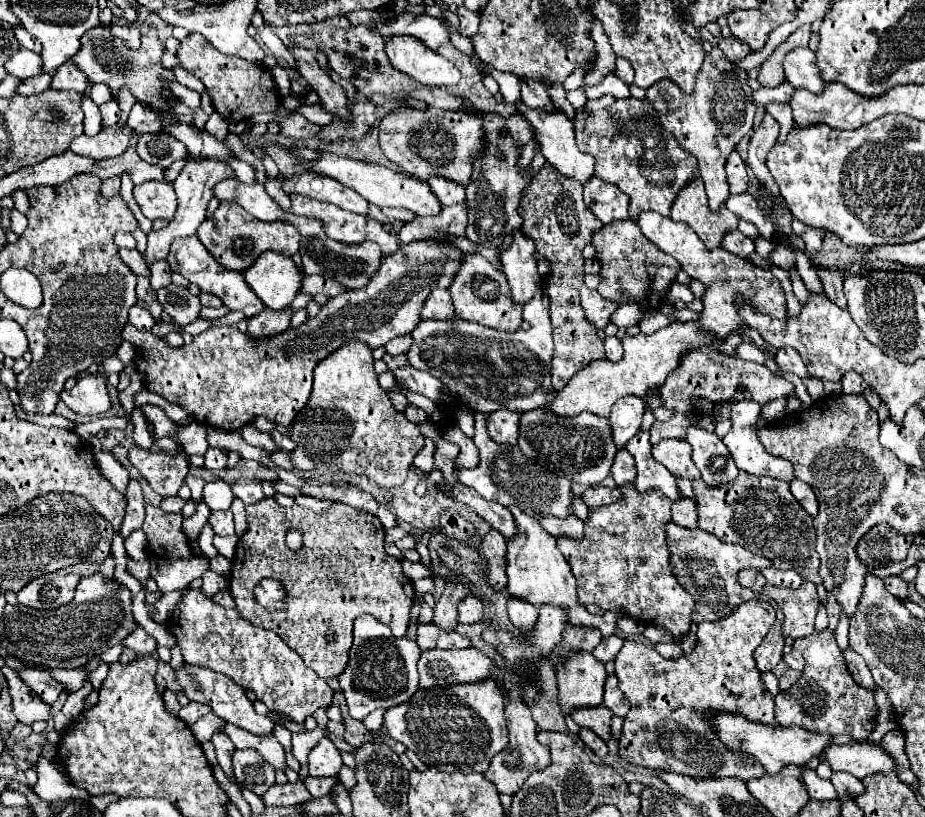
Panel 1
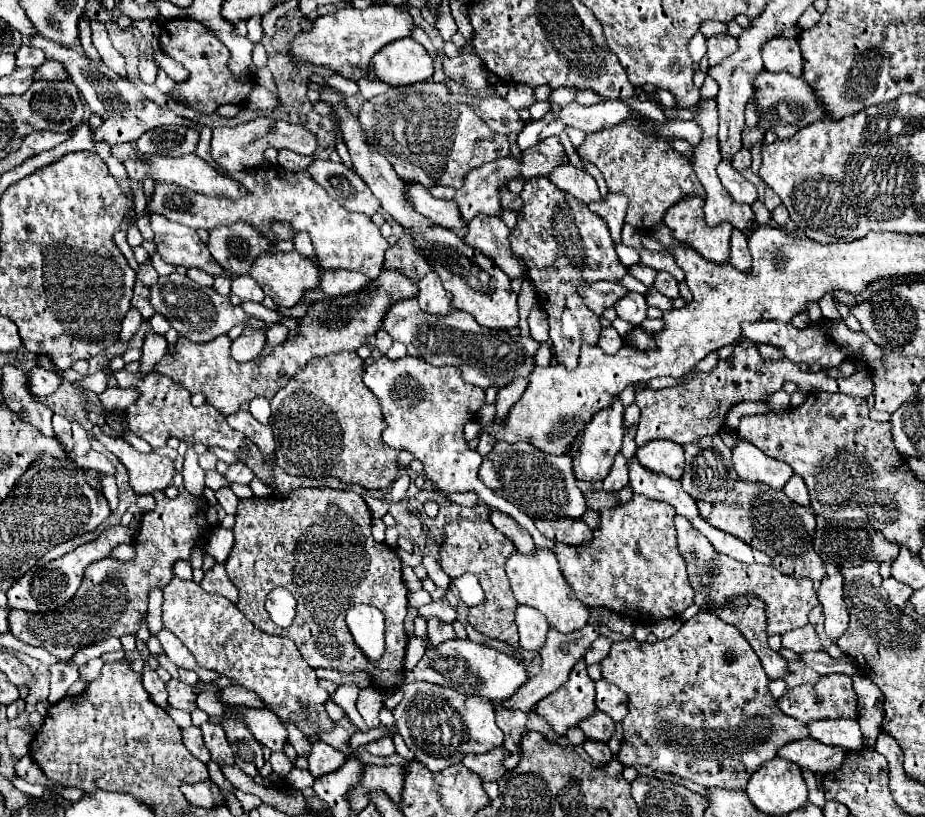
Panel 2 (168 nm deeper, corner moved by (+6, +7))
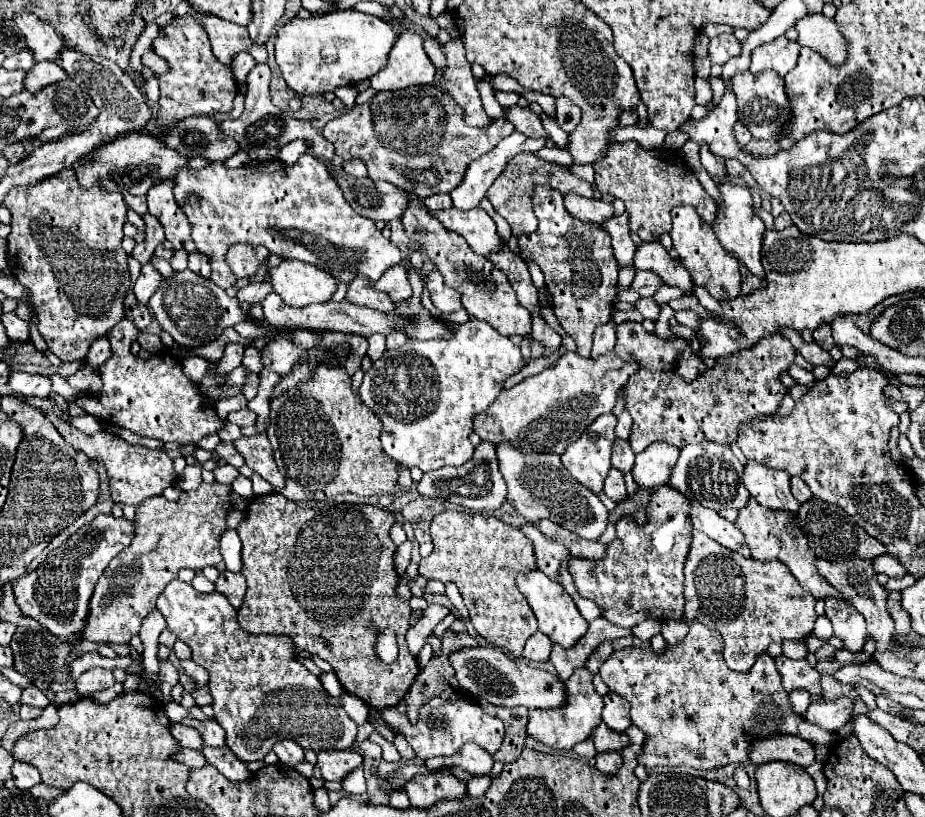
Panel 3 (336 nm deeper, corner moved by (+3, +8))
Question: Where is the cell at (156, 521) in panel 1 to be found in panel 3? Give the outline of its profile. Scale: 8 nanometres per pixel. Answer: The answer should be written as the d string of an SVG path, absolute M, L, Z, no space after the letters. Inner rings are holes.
M202 482L194 492L182 492L180 500L168 502L164 496L152 496L144 500L136 508L136 534L130 548L122 550L108 566L108 570L98 580L92 600L90 600L90 616L88 626L84 630L84 640L92 642L114 642L114 644L128 644L132 636L140 632L142 618L156 608L156 598L164 590L164 586L176 578L180 568L202 570L204 566L216 566L218 572L226 572L226 564L220 554L220 536L228 530L226 516L228 508L232 508L230 494L232 486L224 486L218 482L206 484Z

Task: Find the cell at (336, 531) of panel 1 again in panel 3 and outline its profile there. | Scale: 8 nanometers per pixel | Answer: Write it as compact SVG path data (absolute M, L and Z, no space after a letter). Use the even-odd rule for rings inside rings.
M264 494L264 496L256 496L252 498L248 510L246 510L246 520L238 526L238 536L242 540L242 562L244 562L244 570L242 574L246 576L248 582L248 590L244 596L244 604L238 610L238 622L240 628L248 634L284 634L290 636L292 642L310 654L318 654L320 658L324 658L326 662L330 662L330 666L334 668L338 680L342 680L342 688L348 690L350 694L362 698L370 708L382 710L382 708L390 708L396 706L404 694L408 692L408 688L414 684L420 666L418 666L418 658L414 654L410 654L406 640L404 640L404 618L410 618L410 606L404 600L396 598L396 584L398 584L398 574L394 570L394 550L396 544L390 538L390 528L396 524L396 518L390 510L378 508L378 506L364 506L364 504L340 504L340 506L328 506L328 508L302 508L292 500L286 500L282 494ZM378 626L392 626L396 630L396 638L398 638L398 646L400 646L400 654L396 658L396 662L392 664L384 664L374 656L374 630Z

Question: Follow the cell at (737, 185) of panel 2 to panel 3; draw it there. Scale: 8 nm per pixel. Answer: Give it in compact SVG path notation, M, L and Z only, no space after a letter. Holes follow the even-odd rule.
M700 146L700 162L710 176L720 176L720 178L726 176L724 174L724 160L720 160L716 154L712 154L708 146Z

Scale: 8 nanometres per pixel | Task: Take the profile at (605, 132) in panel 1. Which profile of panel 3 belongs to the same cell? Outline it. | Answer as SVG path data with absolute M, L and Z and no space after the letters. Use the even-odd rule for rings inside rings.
M636 142L612 144L606 156L594 164L596 166L596 184L602 194L612 194L626 204L630 214L630 230L636 232L644 242L658 242L664 232L672 230L670 210L674 206L690 204L696 208L700 218L712 226L716 218L716 204L700 186L698 178L690 168L668 150L642 150Z

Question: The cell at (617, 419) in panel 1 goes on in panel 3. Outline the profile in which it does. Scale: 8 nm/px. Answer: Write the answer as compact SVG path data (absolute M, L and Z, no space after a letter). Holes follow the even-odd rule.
M604 414L604 416L598 416L586 430L584 434L572 442L566 452L560 456L562 458L562 464L564 468L572 474L572 478L576 478L582 486L586 486L590 492L598 494L602 492L602 486L604 486L604 480L610 472L610 450L612 450L612 444L616 440L614 436L614 426L616 426L616 416L614 414Z

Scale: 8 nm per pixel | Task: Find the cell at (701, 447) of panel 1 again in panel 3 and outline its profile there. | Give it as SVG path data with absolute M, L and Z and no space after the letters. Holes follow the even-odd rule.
M702 442L702 444L688 444L680 450L680 458L676 462L676 468L672 470L668 484L712 510L724 508L740 510L746 506L750 498L750 492L742 482L742 474L744 466L738 462L738 458L732 454L728 446L716 442Z

